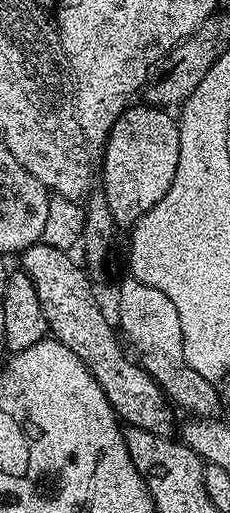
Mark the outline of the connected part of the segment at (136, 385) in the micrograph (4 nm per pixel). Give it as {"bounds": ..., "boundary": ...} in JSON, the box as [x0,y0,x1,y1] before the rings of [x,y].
{"bounds":[21,243,177,437],"boundary":[[[42,243],[30,245],[21,254],[22,272],[27,273],[33,287],[37,287],[37,299],[41,299],[41,311],[47,320],[50,336],[65,343],[65,347],[73,350],[77,359],[85,363],[93,379],[97,379],[101,391],[105,391],[105,399],[113,407],[120,422],[133,429],[153,431],[162,437],[172,436],[177,429],[176,410],[172,402],[137,360],[127,358],[128,350],[119,346],[121,341],[116,330],[113,325],[111,330],[106,315],[95,302],[95,293],[90,289],[92,278],[86,268],[76,258],[75,262],[71,256],[66,249],[49,247]]]}

